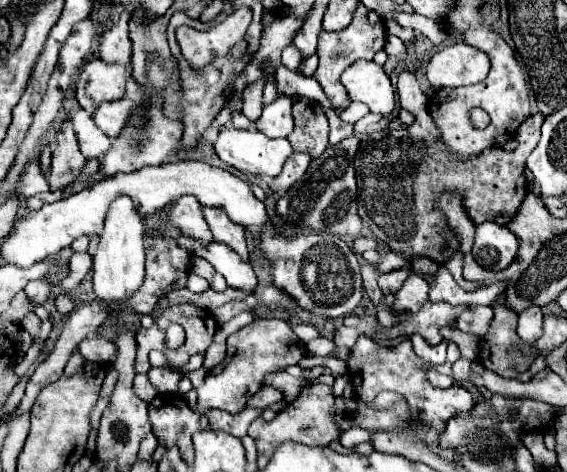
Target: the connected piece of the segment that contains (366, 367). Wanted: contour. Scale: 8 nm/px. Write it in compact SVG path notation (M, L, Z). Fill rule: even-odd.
M359 337L355 347L351 349L351 357L347 361L349 365L349 377L353 383L353 389L359 399L363 401L373 401L377 393L381 391L395 391L401 393L411 409L411 419L415 423L427 425L431 431L425 437L425 443L433 449L437 449L437 437L445 429L445 423L461 411L471 411L475 401L471 399L471 393L459 385L451 385L447 389L433 387L421 369L421 359L415 355L411 341L403 341L393 349L385 349L375 345L369 337Z

